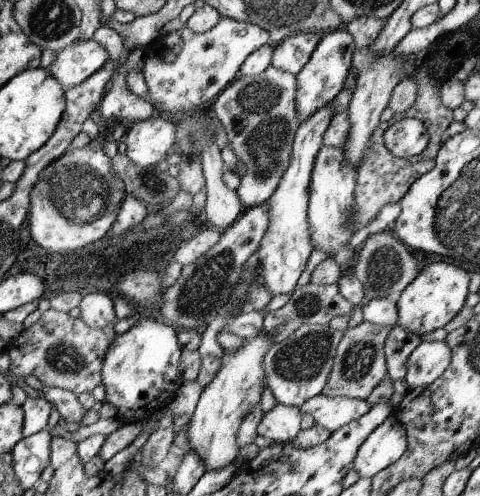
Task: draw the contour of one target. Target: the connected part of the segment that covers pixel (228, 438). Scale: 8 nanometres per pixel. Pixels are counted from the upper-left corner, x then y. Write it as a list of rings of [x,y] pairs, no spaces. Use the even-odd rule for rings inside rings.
[[[260,330],[256,337],[253,336],[253,338],[245,339],[241,348],[237,348],[235,352],[223,351],[219,370],[217,370],[211,382],[202,388],[202,392],[197,400],[197,405],[188,421],[186,435],[189,451],[194,451],[200,457],[200,461],[203,462],[206,471],[233,463],[238,455],[236,434],[240,431],[243,418],[245,418],[249,412],[253,411],[253,408],[260,401],[263,390],[267,388],[262,361],[264,360],[264,355],[270,350],[270,346],[277,340],[278,339],[271,338],[265,333],[262,333]]]

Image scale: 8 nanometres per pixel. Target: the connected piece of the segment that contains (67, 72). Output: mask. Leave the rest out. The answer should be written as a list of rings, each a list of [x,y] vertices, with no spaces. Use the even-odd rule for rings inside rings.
[[[81,39],[56,51],[55,59],[45,70],[62,90],[67,90],[86,80],[107,60],[107,52],[97,42]]]

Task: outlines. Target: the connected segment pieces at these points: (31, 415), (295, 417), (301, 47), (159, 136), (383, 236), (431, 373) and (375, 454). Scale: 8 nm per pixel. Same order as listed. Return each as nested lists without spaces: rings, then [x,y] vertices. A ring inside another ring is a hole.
[[[27,397],[20,407],[20,411],[23,414],[20,438],[32,436],[45,429],[55,416],[51,404],[42,397],[36,399]]]
[[[276,404],[262,416],[257,426],[257,435],[275,442],[294,442],[300,432],[300,413],[297,407]]]
[[[301,31],[288,35],[273,47],[270,65],[293,76],[297,75],[307,63],[320,38],[315,33],[305,34]]]
[[[163,118],[135,122],[125,133],[125,155],[139,167],[156,165],[176,142],[174,124]]]
[[[390,229],[367,237],[363,248],[357,254],[357,262],[352,268],[352,274],[363,286],[363,303],[388,297],[396,302],[407,284],[410,284],[419,274],[419,271],[415,270],[415,262],[415,258],[405,250],[404,245],[395,238]]]
[[[420,342],[407,358],[405,383],[410,389],[432,384],[450,362],[450,351],[445,342]]]
[[[390,416],[363,440],[352,461],[359,478],[371,479],[406,452],[406,437],[401,424]]]

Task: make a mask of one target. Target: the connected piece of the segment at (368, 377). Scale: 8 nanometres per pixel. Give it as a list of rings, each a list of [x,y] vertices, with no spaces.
[[[364,321],[354,328],[345,329],[336,347],[332,368],[321,394],[327,397],[339,396],[365,401],[371,390],[374,390],[375,386],[386,376],[386,359],[383,348],[390,330],[391,327]]]

